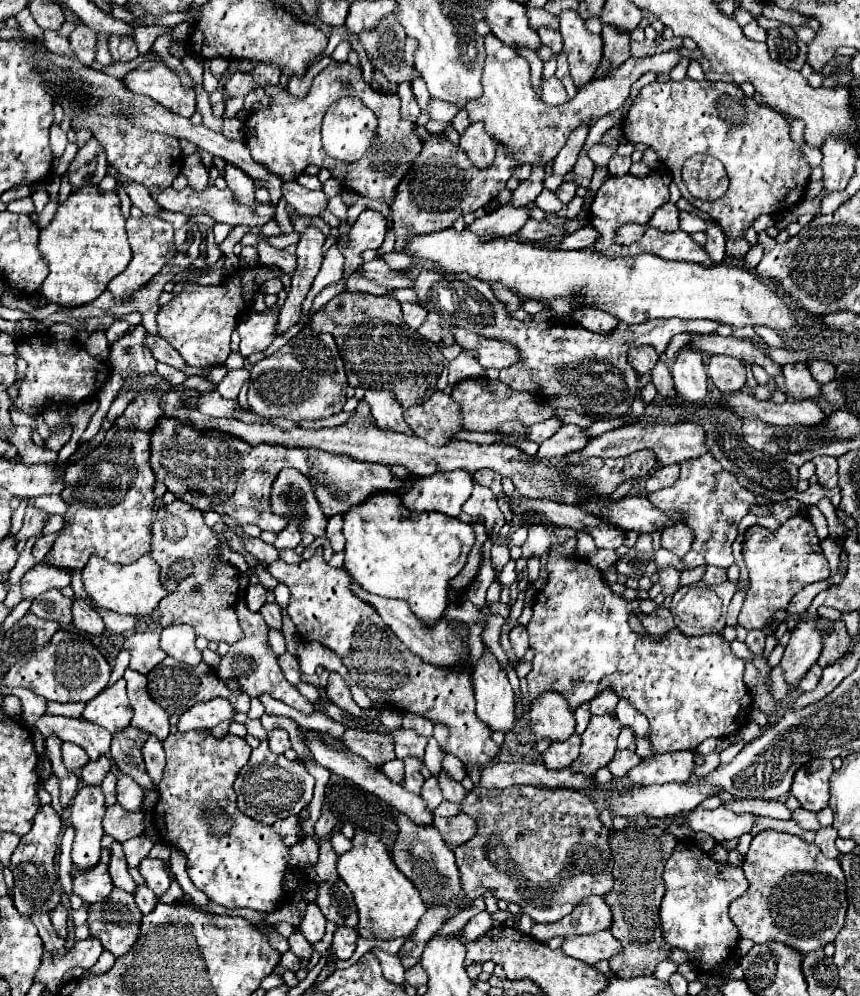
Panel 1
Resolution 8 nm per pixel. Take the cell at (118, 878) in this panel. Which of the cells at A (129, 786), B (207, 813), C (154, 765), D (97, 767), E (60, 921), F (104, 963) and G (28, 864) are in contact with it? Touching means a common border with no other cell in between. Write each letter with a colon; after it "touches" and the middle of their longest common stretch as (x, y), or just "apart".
A: apart
B: apart
C: apart
D: apart
E: apart
F: apart
G: apart

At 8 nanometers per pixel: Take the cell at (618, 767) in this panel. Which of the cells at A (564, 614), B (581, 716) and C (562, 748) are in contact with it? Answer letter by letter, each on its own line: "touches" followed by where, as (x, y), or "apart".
A: apart
B: apart
C: apart

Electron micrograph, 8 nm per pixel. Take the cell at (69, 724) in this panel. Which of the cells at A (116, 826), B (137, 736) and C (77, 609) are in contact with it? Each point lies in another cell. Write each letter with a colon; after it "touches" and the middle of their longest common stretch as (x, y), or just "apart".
A: apart
B: touches (110, 743)
C: apart

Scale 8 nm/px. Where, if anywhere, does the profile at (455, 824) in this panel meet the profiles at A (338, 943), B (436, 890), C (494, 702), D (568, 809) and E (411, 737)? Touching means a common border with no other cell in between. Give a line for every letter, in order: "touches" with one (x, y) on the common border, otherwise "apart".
A: apart
B: touches (442, 837)
C: apart
D: touches (475, 829)
E: apart

